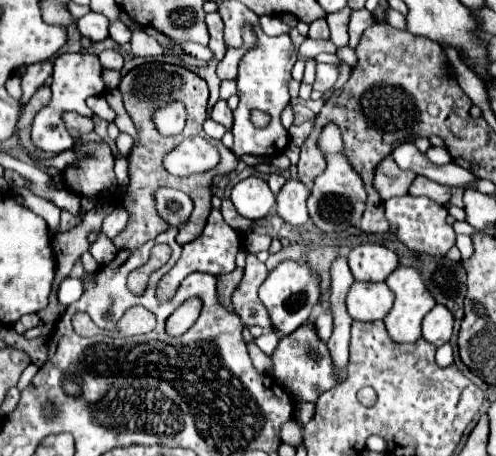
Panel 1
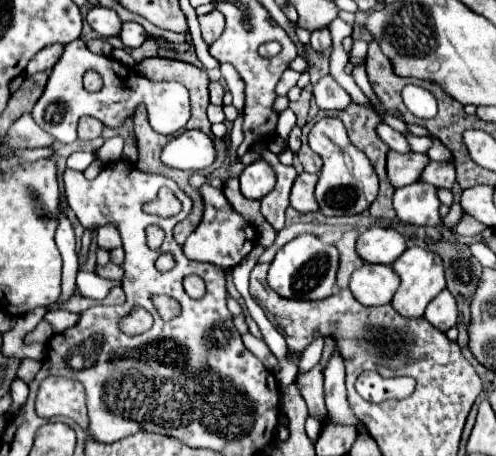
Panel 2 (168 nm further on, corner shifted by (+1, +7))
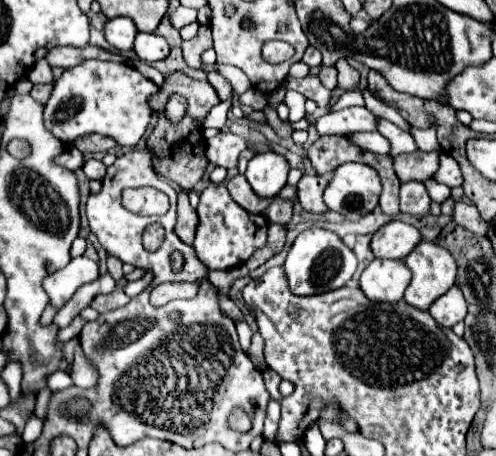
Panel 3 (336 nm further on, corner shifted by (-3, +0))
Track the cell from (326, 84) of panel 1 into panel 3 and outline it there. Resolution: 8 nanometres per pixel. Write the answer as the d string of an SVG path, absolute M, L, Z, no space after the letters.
M348 107L316 121L318 135L342 135L348 131L376 131L378 119L366 107Z

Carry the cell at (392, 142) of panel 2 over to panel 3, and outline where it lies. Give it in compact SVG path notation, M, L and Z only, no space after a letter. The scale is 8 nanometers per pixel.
M378 131L372 133L346 133L346 137L360 149L370 153L382 153L386 155L390 151L390 143L386 137L382 137Z

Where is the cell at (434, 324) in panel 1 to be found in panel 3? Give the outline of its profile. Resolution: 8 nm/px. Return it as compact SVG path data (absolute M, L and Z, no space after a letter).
M452 285L440 299L436 299L432 303L432 307L428 311L436 319L438 325L442 325L442 327L456 325L458 321L462 321L466 317L466 301L464 301L462 291Z

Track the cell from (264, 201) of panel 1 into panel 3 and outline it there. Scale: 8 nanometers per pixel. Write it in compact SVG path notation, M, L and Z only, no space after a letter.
M266 151L266 153L256 153L250 159L244 177L248 179L256 195L274 197L286 185L288 171L290 165L282 155L274 151Z

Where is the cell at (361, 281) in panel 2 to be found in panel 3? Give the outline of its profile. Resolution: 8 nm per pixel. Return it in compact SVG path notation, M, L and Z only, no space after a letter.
M374 259L360 277L360 289L372 301L396 303L410 283L410 271L402 259Z

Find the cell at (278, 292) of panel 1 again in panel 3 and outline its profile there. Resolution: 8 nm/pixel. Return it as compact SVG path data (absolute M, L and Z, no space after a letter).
M310 227L296 237L292 249L288 251L284 271L294 295L318 295L344 287L352 279L356 271L356 263L358 261L354 251L348 249L334 231Z

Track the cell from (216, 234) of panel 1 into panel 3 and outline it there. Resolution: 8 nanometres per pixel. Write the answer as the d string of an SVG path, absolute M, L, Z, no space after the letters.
M222 183L208 185L200 195L200 205L196 211L200 223L192 247L198 259L206 267L218 267L222 271L234 269L236 265L242 265L256 249L260 249L258 247L260 239L255 237L256 227L266 227L266 225L252 221L252 215L246 209L242 209L238 203L234 203L226 185Z

